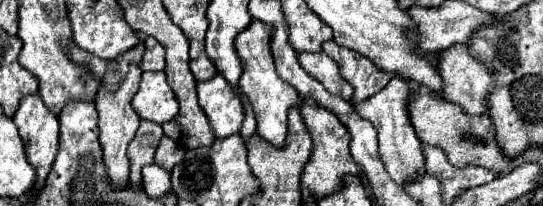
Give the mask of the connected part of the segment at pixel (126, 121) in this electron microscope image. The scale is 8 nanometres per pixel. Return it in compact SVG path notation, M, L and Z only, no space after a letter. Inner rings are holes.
M139 43L125 55L119 55L117 59L113 59L113 63L109 65L105 83L101 87L101 93L97 93L97 97L95 97L95 105L97 105L97 113L99 113L99 143L103 149L103 163L107 169L107 177L109 177L113 189L123 189L129 183L127 145L135 137L135 131L141 121L141 117L131 107L131 99L137 93L139 79L141 79L141 69L137 65L141 61L141 53L143 53L143 43Z

